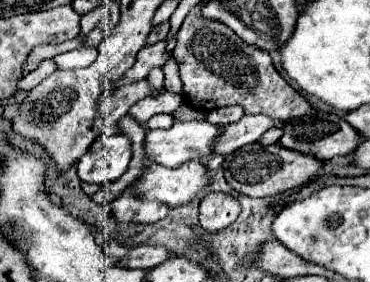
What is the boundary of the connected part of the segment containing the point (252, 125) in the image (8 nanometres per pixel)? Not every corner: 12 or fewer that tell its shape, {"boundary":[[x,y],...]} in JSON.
{"boundary":[[244,115],[224,125],[214,153],[228,155],[256,143],[284,121],[264,115]]}

